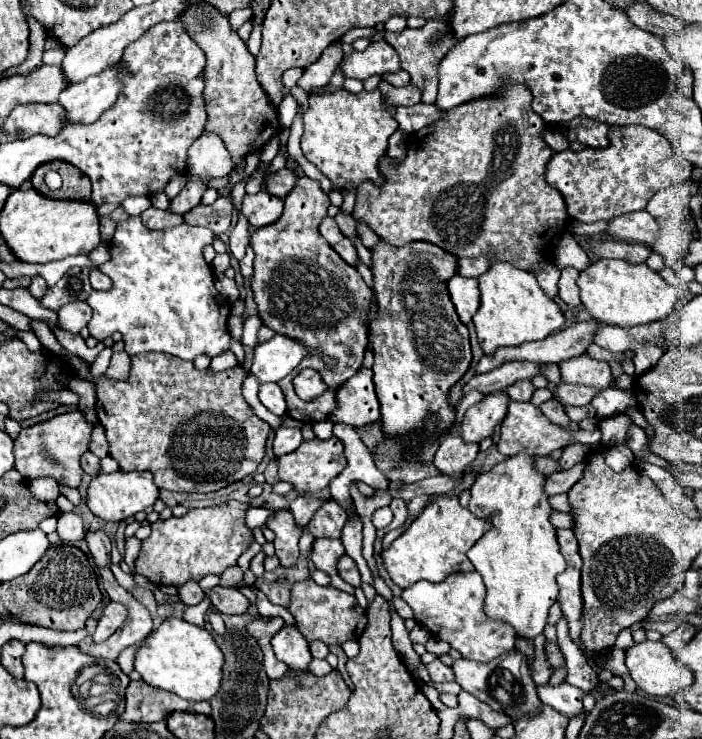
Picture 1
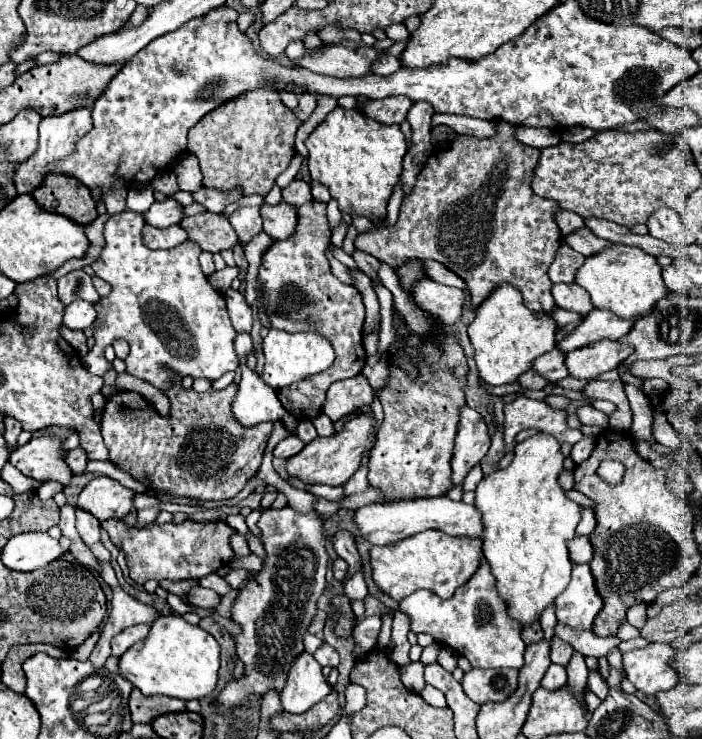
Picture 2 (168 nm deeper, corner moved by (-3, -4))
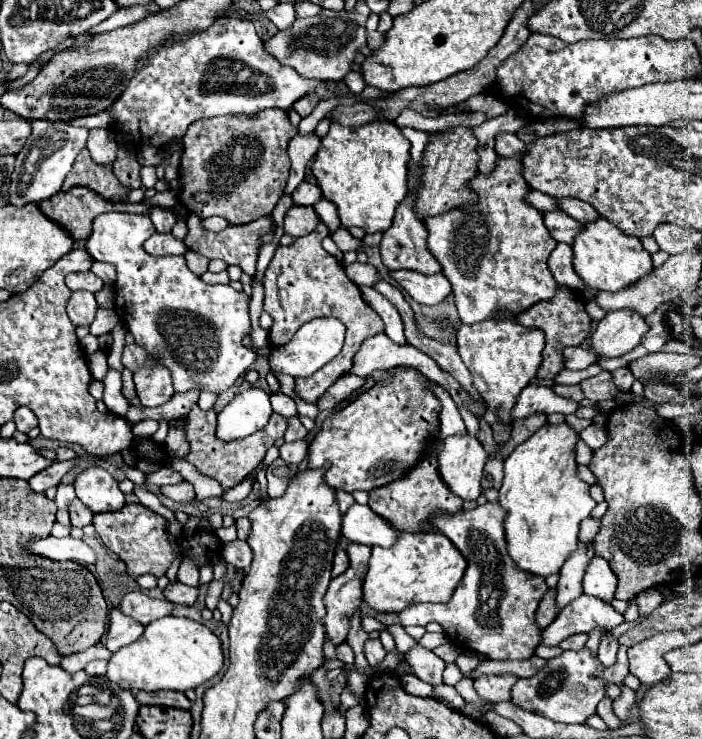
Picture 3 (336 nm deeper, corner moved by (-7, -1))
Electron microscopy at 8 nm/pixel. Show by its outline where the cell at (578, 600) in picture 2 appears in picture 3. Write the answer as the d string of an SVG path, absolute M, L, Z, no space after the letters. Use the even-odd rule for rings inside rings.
M580 595L570 605L566 605L564 611L560 611L552 625L542 631L542 645L552 647L562 643L570 635L588 633L588 629L596 627L612 629L620 623L624 623L624 615L616 613L612 605L604 603L598 597Z

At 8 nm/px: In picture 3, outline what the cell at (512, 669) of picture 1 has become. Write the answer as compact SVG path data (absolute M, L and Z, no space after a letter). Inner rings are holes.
M482 675L474 681L474 689L486 703L500 703L510 701L510 691L516 681L516 675Z

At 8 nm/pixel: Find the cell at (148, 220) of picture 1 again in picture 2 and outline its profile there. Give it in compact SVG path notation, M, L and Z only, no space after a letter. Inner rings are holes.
M146 224L142 230L142 240L152 250L168 250L168 248L182 244L186 240L186 232L178 224L164 228L164 230L158 230Z

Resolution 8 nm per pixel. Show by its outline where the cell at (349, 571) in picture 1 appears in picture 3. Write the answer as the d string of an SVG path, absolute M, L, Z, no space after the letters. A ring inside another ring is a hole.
M338 547L336 557L334 557L334 567L332 567L332 577L338 577L346 569L348 569L348 555L346 555L346 551L342 547Z

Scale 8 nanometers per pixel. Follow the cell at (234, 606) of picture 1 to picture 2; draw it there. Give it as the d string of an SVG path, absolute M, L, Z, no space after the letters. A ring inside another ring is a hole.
M194 586L194 588L190 588L186 600L188 600L188 604L198 606L198 608L216 608L216 604L220 602L220 596L214 590Z

